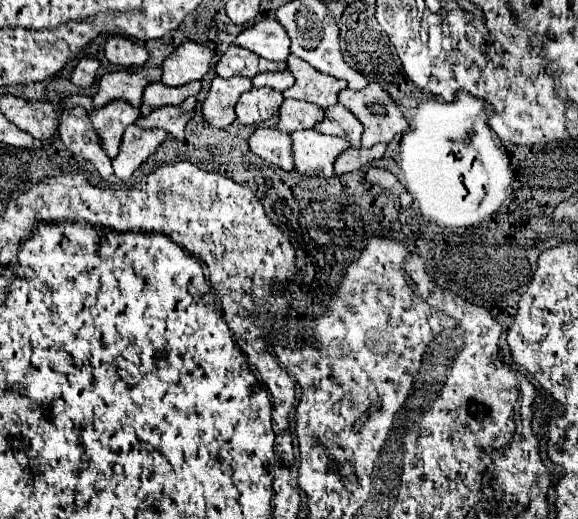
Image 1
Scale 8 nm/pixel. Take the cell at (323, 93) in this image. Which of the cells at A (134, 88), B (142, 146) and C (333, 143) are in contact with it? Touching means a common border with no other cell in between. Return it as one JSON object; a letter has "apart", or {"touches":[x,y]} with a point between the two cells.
{"A":"apart","B":"apart","C":"apart"}

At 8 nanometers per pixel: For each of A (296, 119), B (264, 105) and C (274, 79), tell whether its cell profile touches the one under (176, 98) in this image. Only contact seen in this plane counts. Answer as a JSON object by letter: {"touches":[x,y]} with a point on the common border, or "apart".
{"A":"apart","B":"apart","C":"apart"}

